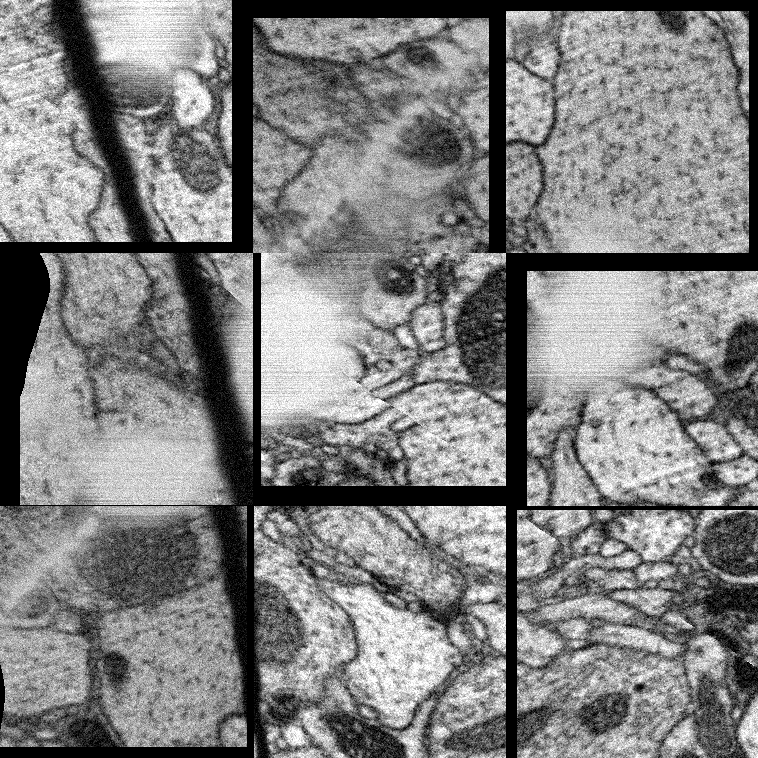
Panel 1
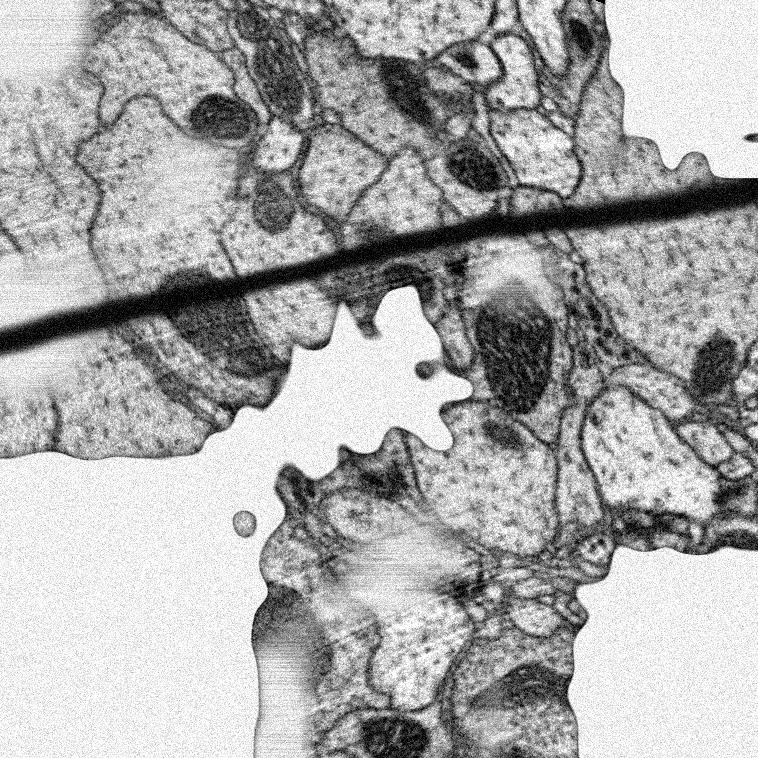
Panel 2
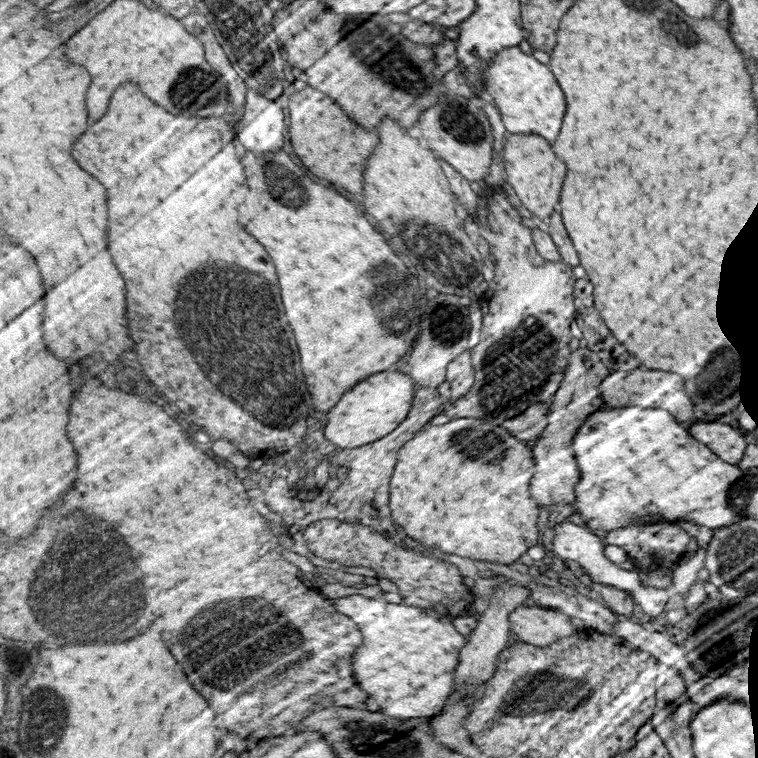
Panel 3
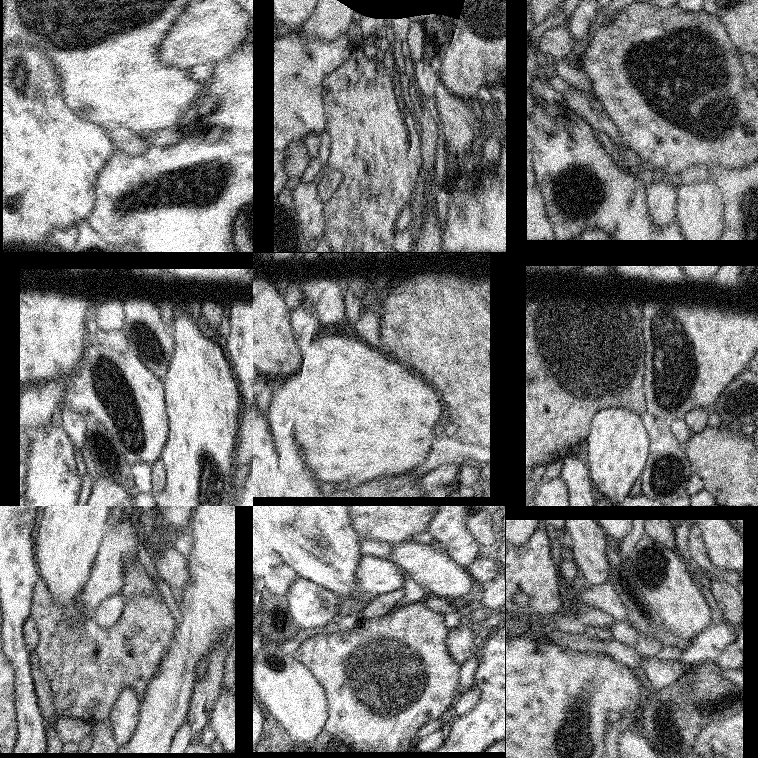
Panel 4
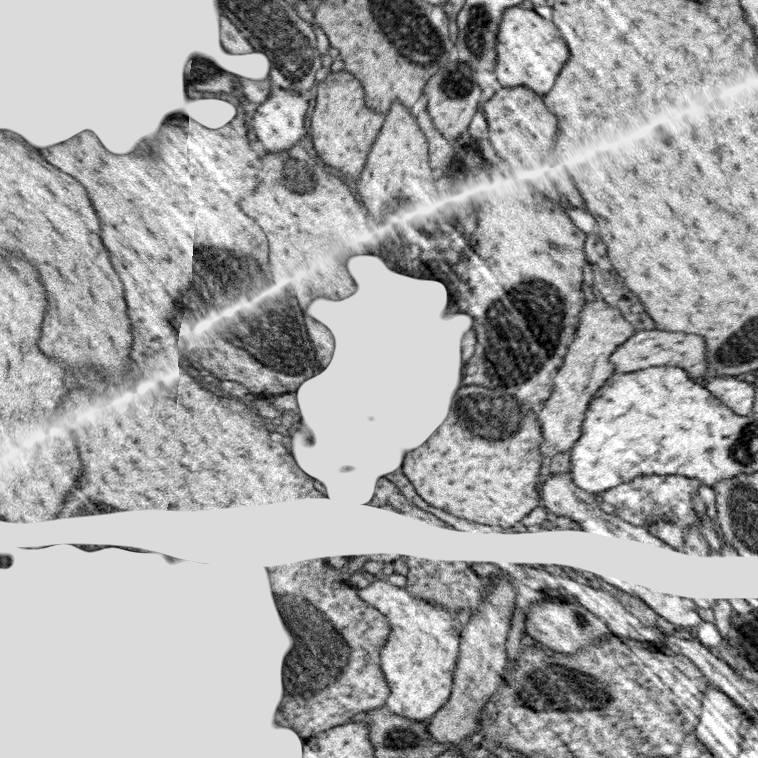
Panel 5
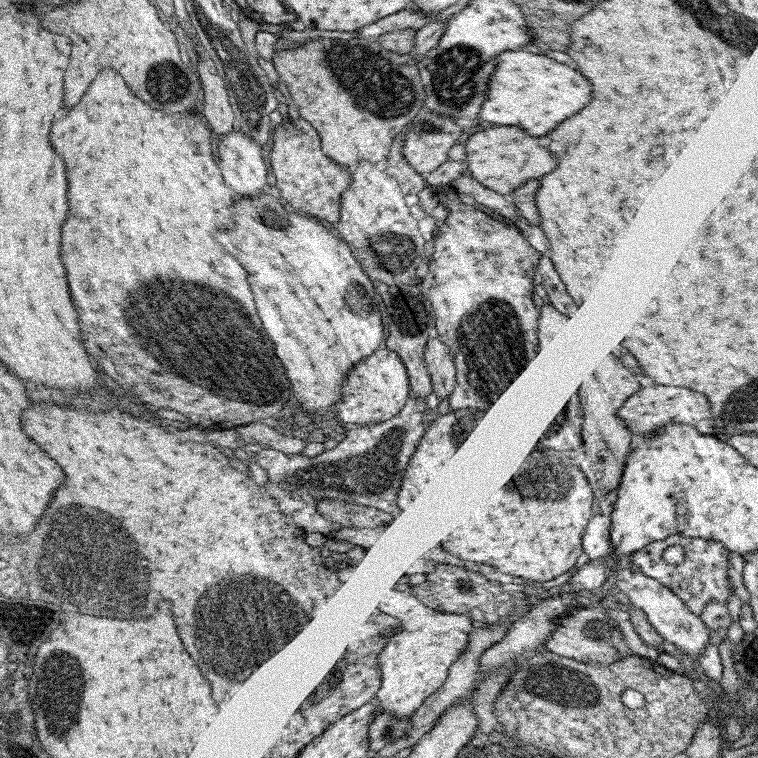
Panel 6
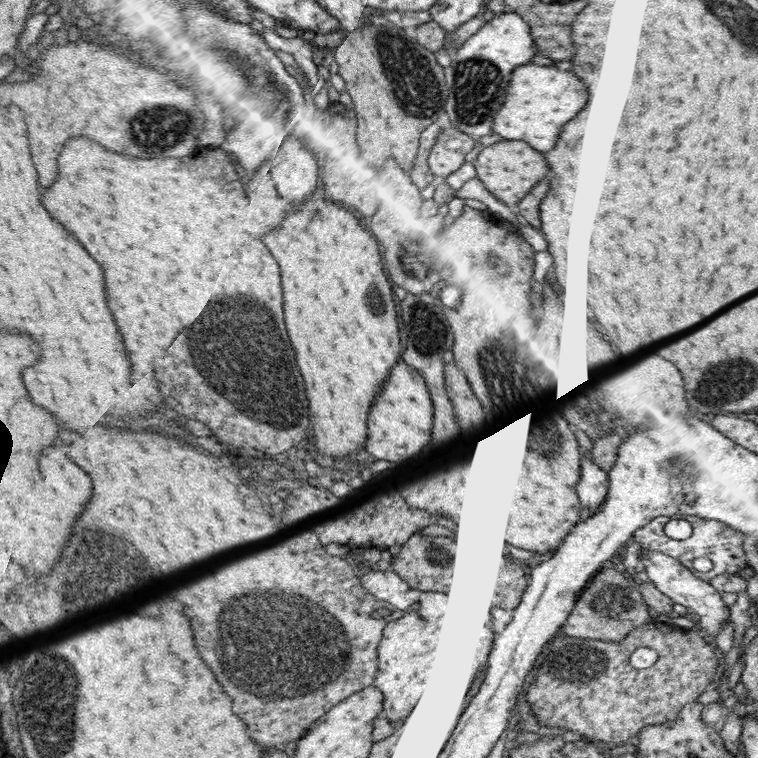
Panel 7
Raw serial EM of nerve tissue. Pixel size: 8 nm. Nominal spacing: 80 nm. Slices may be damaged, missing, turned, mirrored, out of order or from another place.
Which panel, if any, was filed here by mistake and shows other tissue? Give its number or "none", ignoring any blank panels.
4

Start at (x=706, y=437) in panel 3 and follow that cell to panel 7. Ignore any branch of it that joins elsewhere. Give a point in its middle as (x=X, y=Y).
(x=745, y=434)

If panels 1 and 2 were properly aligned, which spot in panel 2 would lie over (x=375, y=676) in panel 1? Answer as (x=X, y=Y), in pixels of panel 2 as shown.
(x=391, y=664)

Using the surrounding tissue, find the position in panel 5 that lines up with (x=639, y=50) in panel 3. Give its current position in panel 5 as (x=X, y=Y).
(x=648, y=1)

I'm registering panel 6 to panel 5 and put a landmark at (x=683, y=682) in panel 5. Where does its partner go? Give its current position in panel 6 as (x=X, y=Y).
(x=671, y=700)

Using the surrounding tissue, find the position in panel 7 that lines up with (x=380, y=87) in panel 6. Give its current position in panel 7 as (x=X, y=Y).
(x=414, y=82)

